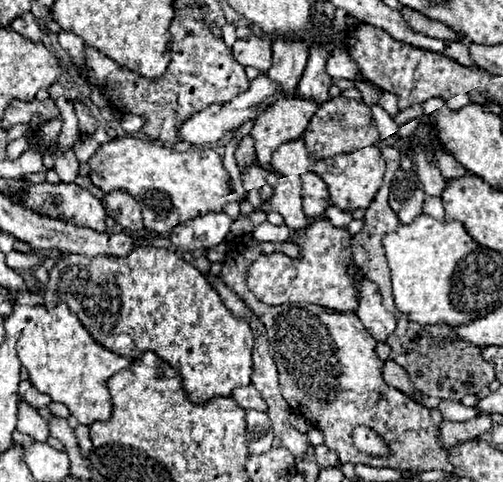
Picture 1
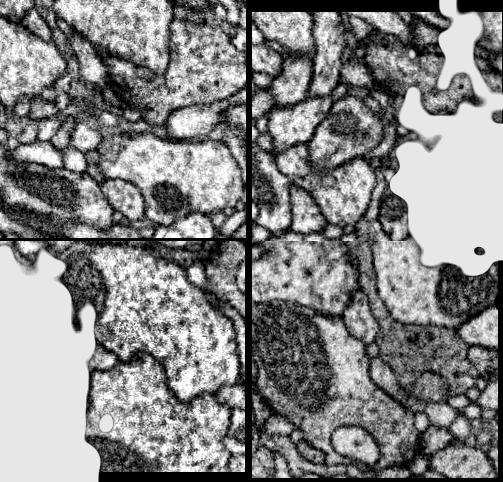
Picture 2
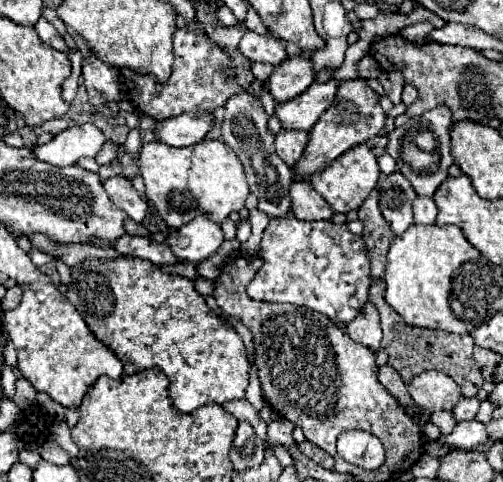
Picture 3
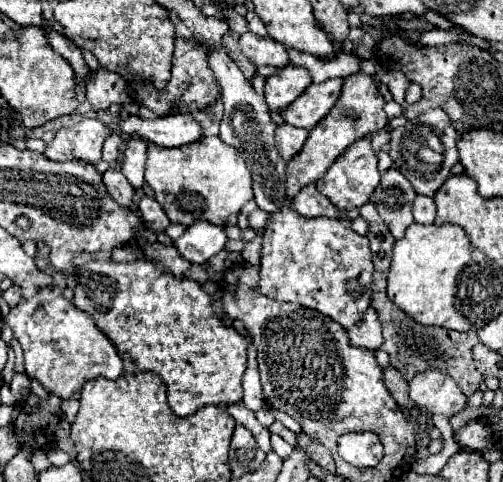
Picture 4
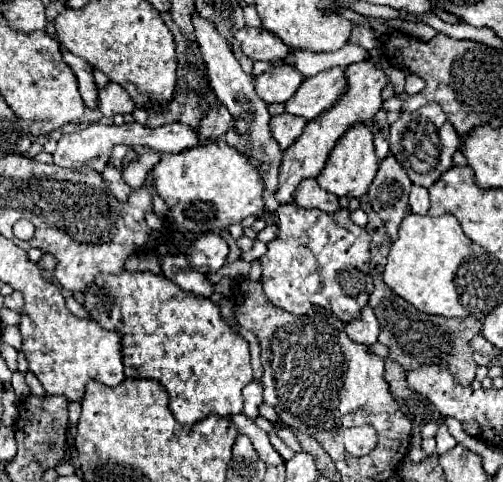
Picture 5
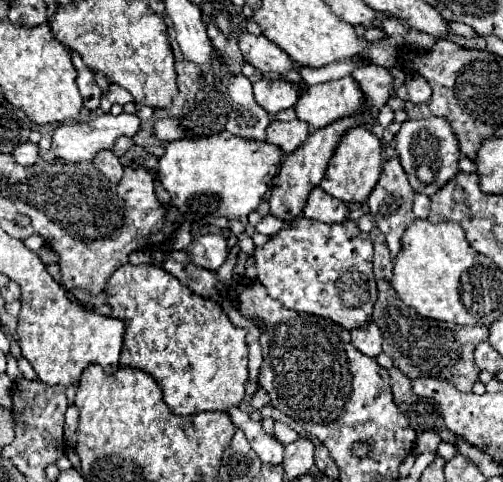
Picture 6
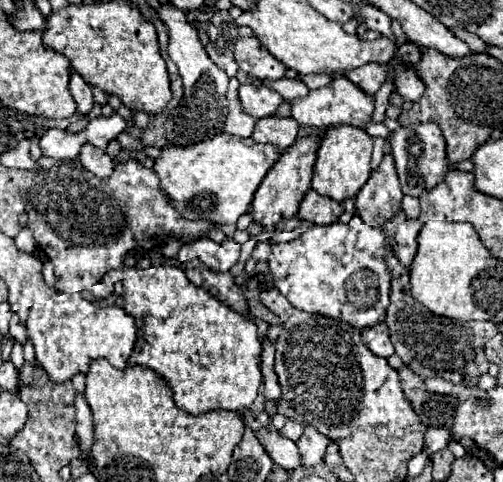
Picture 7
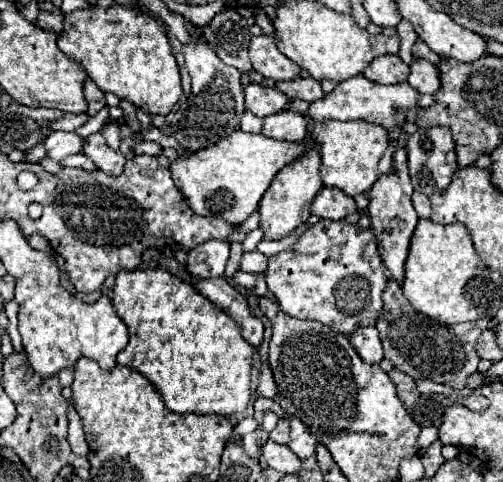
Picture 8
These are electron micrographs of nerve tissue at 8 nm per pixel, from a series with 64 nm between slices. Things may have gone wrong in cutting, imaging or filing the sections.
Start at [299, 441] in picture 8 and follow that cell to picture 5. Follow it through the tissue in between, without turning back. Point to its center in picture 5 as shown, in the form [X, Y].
[301, 471]

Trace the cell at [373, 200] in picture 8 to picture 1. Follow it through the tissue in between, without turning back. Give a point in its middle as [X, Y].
[406, 199]

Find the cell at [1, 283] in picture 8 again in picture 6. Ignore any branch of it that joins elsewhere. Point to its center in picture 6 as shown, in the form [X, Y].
[11, 292]

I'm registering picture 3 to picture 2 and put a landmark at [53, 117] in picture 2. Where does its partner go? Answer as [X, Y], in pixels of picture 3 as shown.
[59, 120]

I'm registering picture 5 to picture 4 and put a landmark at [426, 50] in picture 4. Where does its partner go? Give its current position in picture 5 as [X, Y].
[423, 42]

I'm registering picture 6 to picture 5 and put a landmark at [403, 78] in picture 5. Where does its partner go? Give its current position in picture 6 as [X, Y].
[406, 86]

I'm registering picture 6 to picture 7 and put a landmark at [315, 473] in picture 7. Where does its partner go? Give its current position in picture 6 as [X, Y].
[305, 475]

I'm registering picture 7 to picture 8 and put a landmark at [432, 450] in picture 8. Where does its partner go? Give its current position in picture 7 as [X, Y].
[442, 448]

